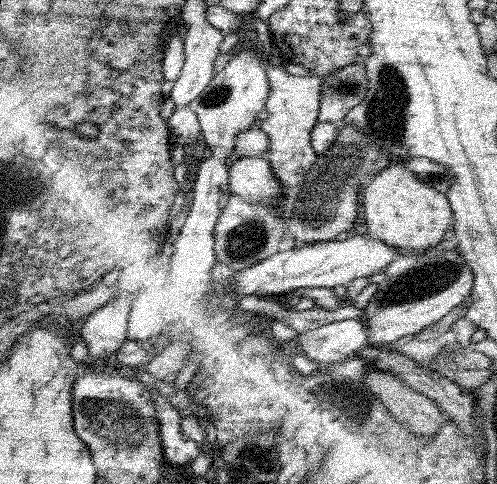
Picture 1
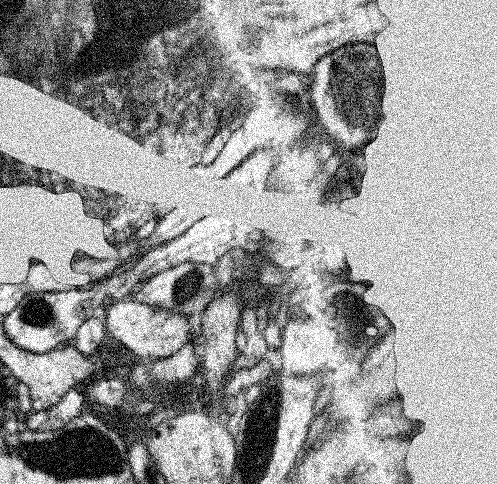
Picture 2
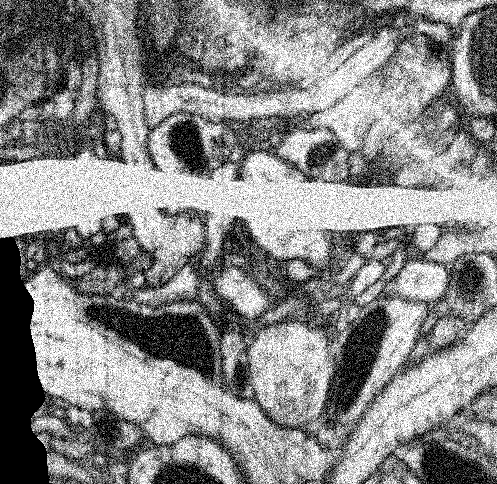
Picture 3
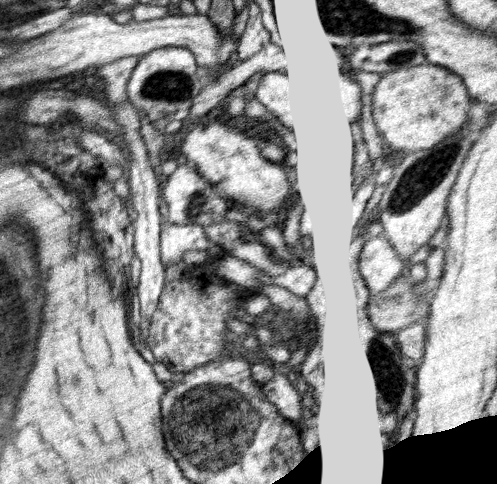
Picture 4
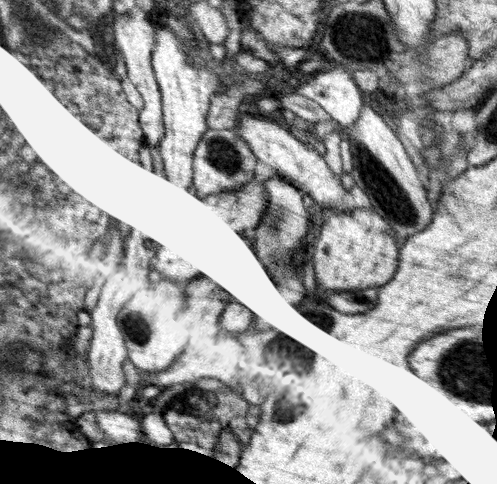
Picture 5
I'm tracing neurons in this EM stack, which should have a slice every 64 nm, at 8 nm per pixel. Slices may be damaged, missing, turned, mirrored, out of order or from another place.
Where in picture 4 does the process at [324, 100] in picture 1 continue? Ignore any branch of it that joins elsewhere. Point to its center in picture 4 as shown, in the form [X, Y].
[255, 37]

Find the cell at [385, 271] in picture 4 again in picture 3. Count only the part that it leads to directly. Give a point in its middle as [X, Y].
[419, 280]

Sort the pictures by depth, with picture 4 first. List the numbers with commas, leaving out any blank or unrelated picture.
4, 3, 2, 5, 1

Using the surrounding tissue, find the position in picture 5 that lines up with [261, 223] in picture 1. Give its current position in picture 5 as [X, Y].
[233, 181]

